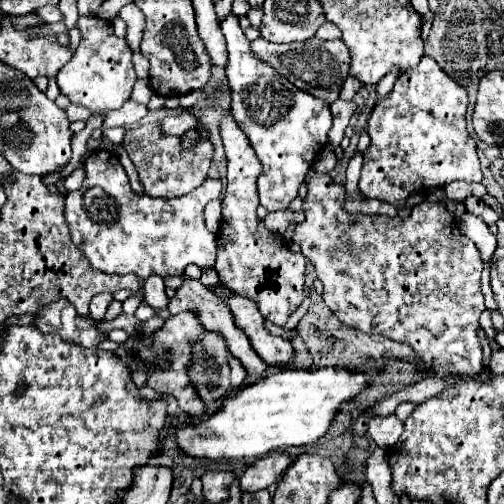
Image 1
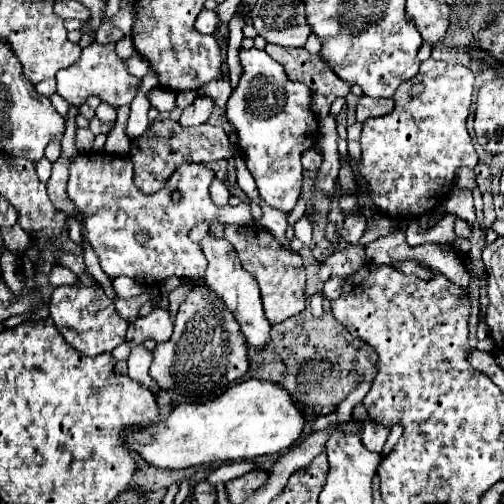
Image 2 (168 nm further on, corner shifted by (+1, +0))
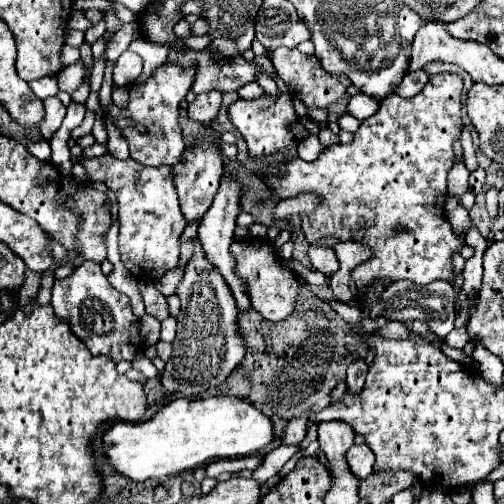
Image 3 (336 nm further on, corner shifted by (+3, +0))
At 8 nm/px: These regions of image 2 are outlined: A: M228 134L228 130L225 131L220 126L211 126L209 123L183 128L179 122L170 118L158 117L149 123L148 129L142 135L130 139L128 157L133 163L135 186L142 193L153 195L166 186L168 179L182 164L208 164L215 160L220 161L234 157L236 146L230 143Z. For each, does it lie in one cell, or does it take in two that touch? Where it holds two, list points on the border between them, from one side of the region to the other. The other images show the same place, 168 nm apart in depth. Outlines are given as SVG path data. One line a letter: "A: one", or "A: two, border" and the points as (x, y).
A: one

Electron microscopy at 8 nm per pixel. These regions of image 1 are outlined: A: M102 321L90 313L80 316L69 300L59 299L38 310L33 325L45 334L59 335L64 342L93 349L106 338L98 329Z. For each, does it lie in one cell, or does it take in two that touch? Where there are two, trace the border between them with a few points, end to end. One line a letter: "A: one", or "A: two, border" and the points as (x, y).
A: one

